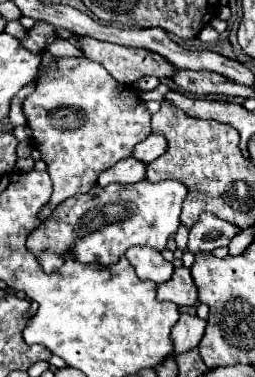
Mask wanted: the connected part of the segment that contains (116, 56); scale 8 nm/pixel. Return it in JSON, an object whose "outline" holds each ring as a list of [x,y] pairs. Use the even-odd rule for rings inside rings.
{"outline":[[[77,37],[83,57],[101,63],[117,81],[133,85],[145,75],[169,79],[175,67],[161,55],[147,49],[133,49],[115,45],[109,41],[97,41],[93,37]]]}

